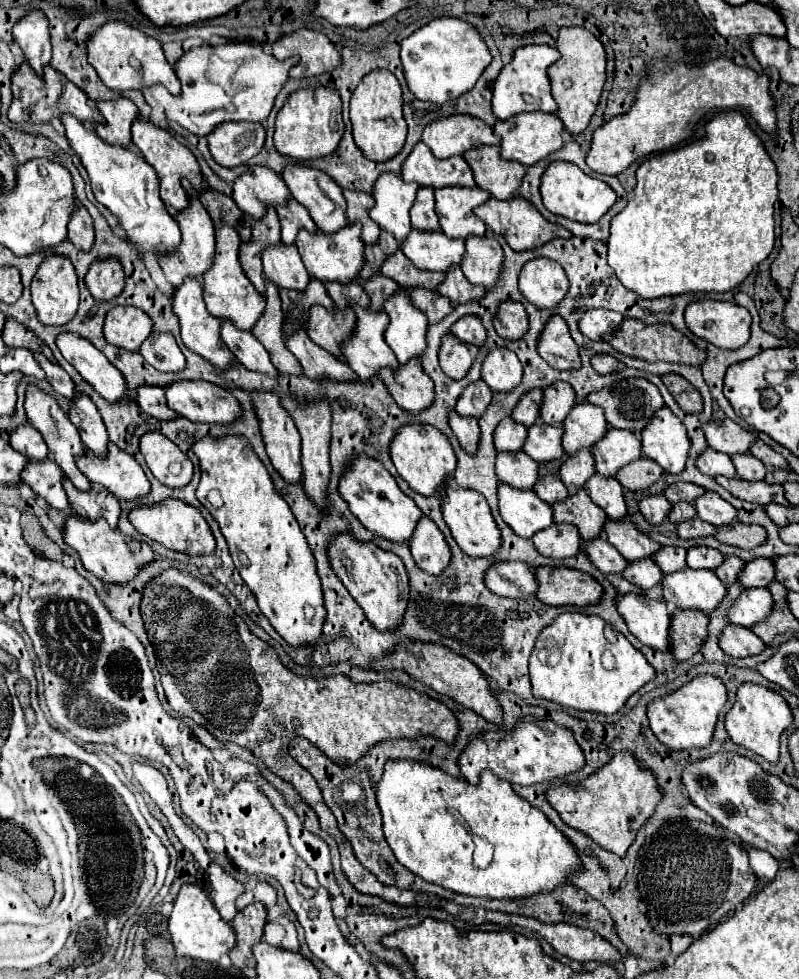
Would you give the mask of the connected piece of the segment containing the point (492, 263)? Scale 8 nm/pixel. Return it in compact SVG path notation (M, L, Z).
M466 237L466 253L460 267L470 283L490 289L500 273L500 261L504 261L504 253L494 237Z

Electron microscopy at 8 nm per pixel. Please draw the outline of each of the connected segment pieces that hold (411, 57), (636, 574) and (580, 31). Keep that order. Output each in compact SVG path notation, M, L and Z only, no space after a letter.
M434 19L428 25L414 31L408 39L404 39L400 47L404 75L410 91L418 99L438 105L446 103L448 99L456 101L460 95L470 91L476 85L482 71L492 61L484 37L476 31L474 25L462 19Z
M640 559L640 561L628 563L628 567L622 571L622 577L630 581L632 585L648 591L660 583L662 573L660 573L660 567L652 559Z
M584 27L560 29L556 49L560 51L560 59L552 67L548 67L552 95L558 103L556 115L562 119L568 133L578 135L588 127L606 83L606 51L600 39Z

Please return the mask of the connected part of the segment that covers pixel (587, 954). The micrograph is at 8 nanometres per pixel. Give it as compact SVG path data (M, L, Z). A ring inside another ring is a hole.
M486 911L486 921L492 921L492 923L500 923L500 925L520 925L524 929L532 929L532 931L538 931L540 937L544 937L560 955L566 955L570 959L576 959L576 961L620 961L622 955L618 953L618 949L614 949L608 941L604 941L598 933L594 931L588 931L588 929L580 929L576 925L570 925L570 923L556 923L556 925L548 925L548 923L542 923L534 917L522 917L522 915L508 915L508 913L494 913L494 911Z

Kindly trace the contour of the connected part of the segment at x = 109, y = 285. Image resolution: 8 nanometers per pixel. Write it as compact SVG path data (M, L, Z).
M108 257L100 261L96 259L90 265L84 281L96 301L110 301L118 297L124 289L124 271L116 257Z

